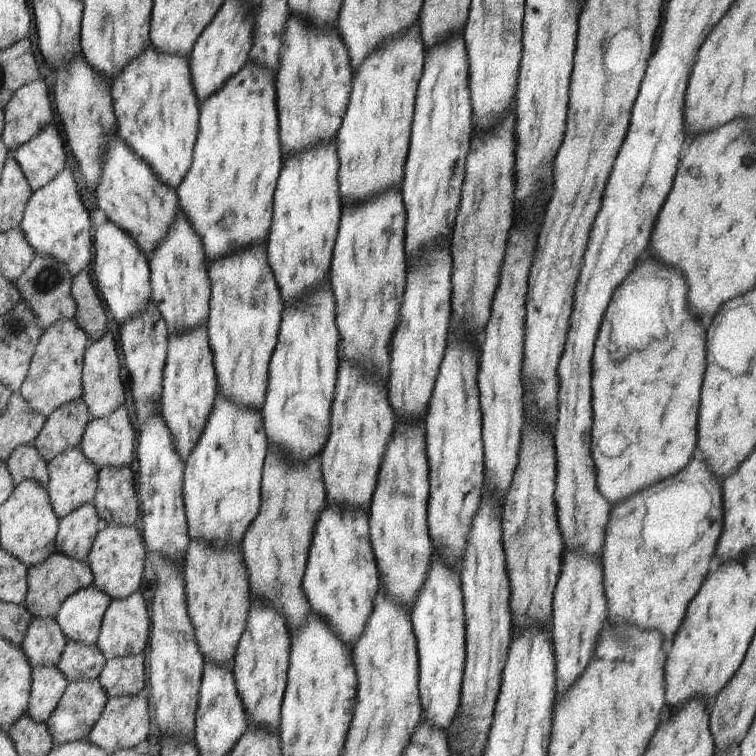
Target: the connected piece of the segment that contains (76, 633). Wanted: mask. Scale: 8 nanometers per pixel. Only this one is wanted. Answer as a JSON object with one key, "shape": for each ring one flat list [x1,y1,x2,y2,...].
{"shape":[[95,586,81,589,67,598,55,619,68,640,87,646,97,645,112,601]]}

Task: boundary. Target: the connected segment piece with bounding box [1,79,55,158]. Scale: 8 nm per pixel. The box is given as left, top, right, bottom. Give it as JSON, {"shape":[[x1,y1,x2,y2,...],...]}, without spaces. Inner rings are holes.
{"shape":[[43,80,32,82,29,85,22,86,14,97,10,100,10,104,6,106,6,128,1,140,6,143,10,150,10,156,19,150,20,146,26,145,34,136,41,133,47,125,53,123,55,112,51,106,51,96,49,96,49,88]]}

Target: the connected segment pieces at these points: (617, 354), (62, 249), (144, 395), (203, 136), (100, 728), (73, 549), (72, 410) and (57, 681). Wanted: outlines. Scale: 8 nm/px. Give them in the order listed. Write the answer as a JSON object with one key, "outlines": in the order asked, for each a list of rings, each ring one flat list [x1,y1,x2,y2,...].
{"outlines":[[[647,253,634,272,619,285,608,306,594,350,592,394,595,452,597,442,607,432,621,432,631,442,631,446,623,452,621,458,615,458,611,462,607,462,605,458,595,459,599,472,599,489,613,507,633,497,637,492,649,488,653,482,675,476,679,470,683,470,691,460,697,440,695,424,699,406,699,386,705,368,705,330,697,320,691,318,685,306,687,288,683,278,667,266,659,266,657,270,657,264,661,263,654,263]],[[69,168,58,174,53,182,40,191,34,191,21,226,27,242,30,242,37,255,51,256,68,266,74,278,85,269,91,268,94,261,91,229,93,229,93,223,89,210,83,204,73,172]],[[154,300,137,317,121,326,121,348,125,371,128,374,135,412,140,423,147,421,162,409,164,373,169,350,167,323]],[[249,61,237,76,227,81,227,86,219,94,215,94,215,98,209,98,200,106,200,131,194,148,194,164,176,191,182,212,205,242,203,246,209,262,247,246,267,242,273,224,273,196,283,170,277,92,273,82,275,78,271,72]],[[137,695,110,697,106,710,87,739,110,754,134,749,149,738,151,716,149,700]],[[85,505,60,521,56,552,78,561,87,561,103,526,95,505]],[[82,398,71,401,47,418,33,445,49,463,68,450,81,448,92,419,90,406]],[[58,665,33,668,29,715,36,721,46,724,60,705,62,696,69,686,70,682,59,670]]]}

